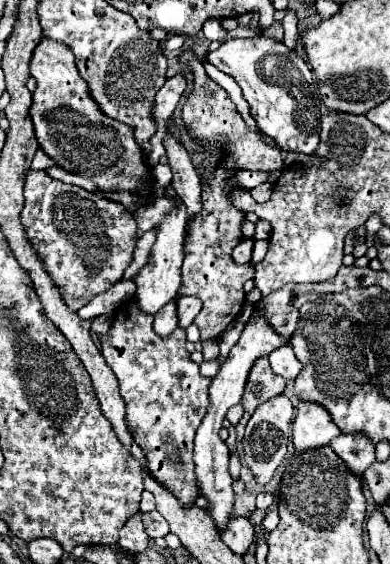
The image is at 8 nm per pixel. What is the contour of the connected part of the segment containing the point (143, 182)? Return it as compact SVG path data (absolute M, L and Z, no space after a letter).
M42 37L30 59L30 75L36 79L30 115L40 149L44 149L44 153L62 169L94 181L104 195L110 191L130 191L140 193L150 201L150 167L144 163L144 155L132 137L132 129L100 113L98 105L88 95L88 85L76 75L72 51L60 41Z

